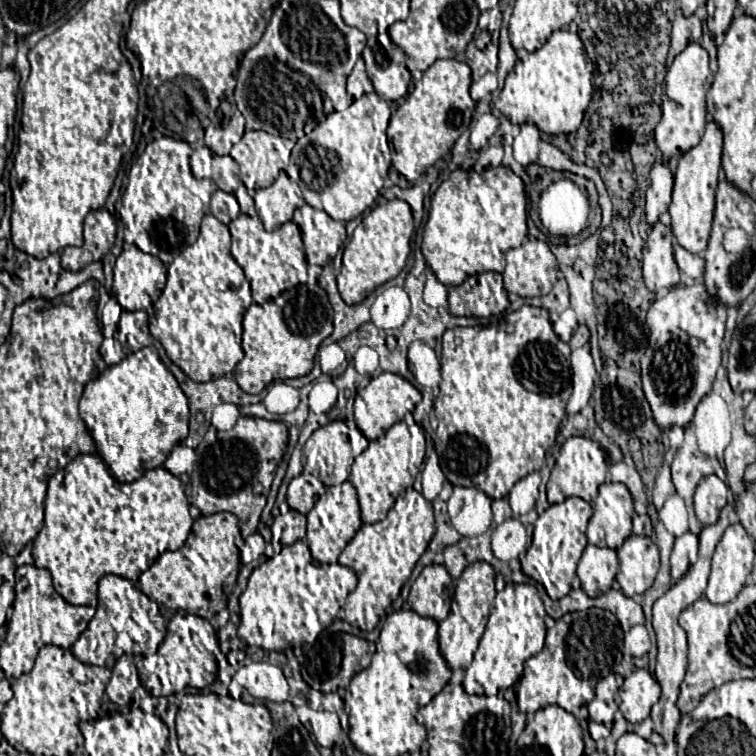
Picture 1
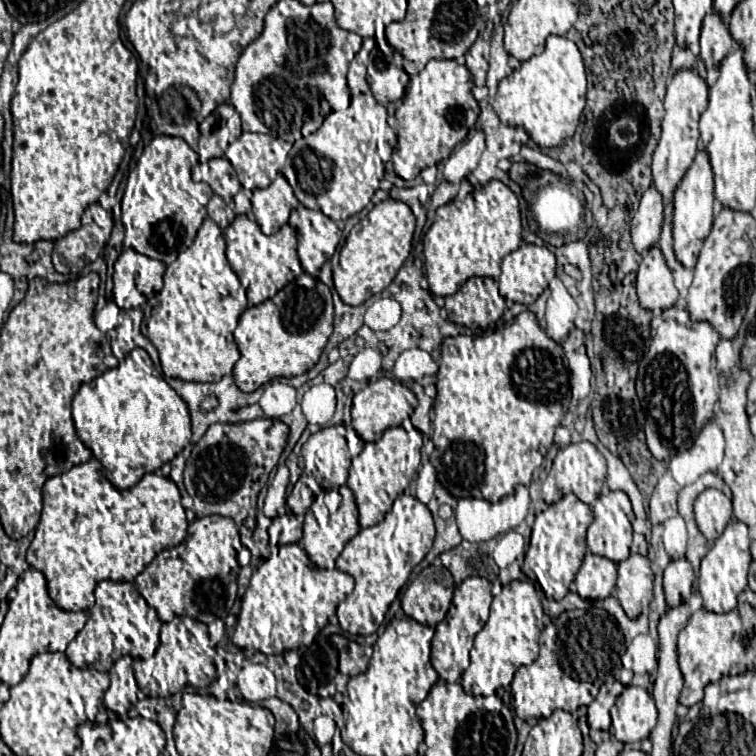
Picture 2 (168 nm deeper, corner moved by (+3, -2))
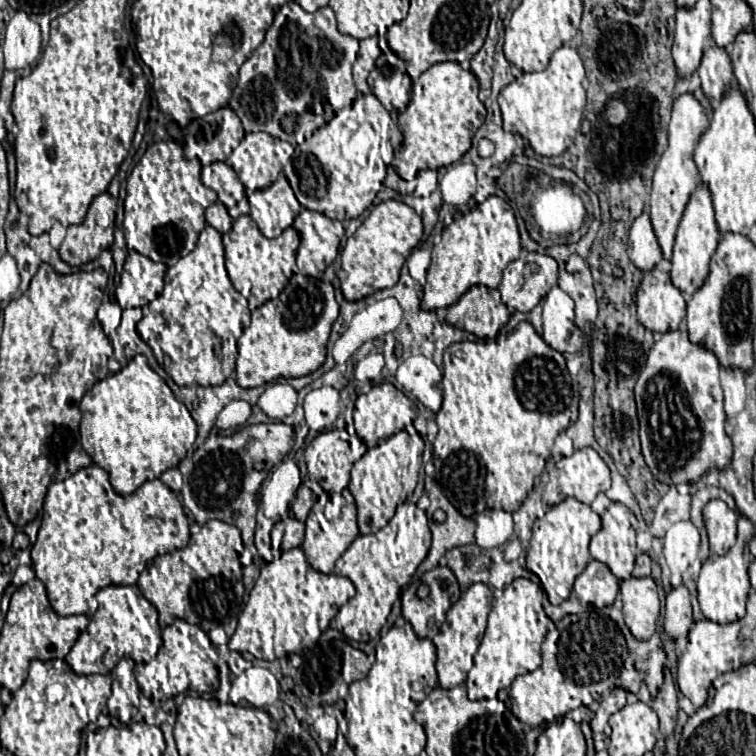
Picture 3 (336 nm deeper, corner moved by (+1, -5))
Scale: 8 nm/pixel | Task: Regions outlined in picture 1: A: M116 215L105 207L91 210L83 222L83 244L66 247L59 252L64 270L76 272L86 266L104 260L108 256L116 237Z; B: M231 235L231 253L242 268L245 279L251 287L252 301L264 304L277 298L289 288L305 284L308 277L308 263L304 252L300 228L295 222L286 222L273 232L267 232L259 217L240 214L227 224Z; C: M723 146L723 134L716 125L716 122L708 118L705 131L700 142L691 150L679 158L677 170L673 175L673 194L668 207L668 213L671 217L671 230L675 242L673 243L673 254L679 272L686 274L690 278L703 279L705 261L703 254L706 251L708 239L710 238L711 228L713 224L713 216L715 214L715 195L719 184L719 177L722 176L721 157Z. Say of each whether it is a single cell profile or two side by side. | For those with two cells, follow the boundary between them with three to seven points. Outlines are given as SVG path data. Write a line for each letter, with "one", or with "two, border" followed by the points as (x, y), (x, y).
A: one
B: one
C: two, border (674, 242), (688, 251), (701, 256)

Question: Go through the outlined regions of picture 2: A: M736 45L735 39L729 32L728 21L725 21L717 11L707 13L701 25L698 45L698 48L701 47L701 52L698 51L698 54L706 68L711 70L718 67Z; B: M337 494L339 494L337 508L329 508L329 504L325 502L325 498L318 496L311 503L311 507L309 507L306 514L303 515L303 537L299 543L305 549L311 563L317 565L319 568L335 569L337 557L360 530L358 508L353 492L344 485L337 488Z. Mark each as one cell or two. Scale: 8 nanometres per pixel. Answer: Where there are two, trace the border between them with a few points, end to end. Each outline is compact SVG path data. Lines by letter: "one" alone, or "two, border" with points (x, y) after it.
A: one
B: one

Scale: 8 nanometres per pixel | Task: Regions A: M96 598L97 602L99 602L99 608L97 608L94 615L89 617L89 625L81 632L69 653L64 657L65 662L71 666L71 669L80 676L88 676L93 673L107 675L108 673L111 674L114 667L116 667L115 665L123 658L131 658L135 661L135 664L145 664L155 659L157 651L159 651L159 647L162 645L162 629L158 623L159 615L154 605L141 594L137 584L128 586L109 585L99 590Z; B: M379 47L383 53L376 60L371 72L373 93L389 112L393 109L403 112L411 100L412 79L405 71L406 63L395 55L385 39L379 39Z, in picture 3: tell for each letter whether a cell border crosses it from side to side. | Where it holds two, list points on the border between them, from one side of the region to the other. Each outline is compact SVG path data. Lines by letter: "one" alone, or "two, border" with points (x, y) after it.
A: one
B: one

